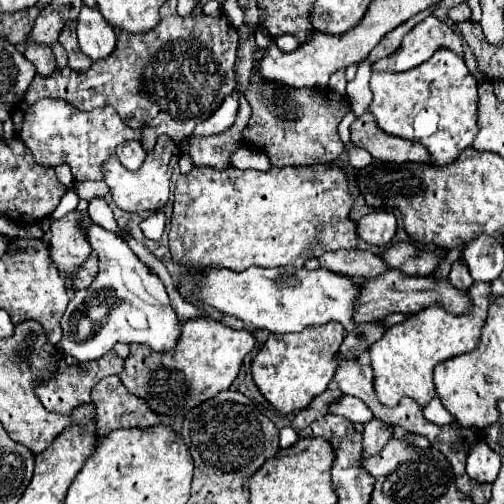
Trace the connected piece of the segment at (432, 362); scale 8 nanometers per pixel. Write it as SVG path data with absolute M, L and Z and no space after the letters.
M475 283L475 291L467 291L471 301L471 309L453 315L443 309L441 303L429 305L417 315L411 315L407 321L393 325L385 331L385 335L371 345L371 363L375 371L375 391L383 405L395 407L401 397L415 399L421 407L425 407L435 397L433 385L433 369L437 363L457 357L461 353L469 353L479 345L481 327L485 325L487 307L489 307L491 283Z

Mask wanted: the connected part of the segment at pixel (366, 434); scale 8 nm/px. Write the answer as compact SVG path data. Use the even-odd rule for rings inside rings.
M373 419L373 421L365 423L365 429L363 429L363 457L369 459L369 457L377 455L387 445L389 439L391 439L391 429L385 427L381 421Z

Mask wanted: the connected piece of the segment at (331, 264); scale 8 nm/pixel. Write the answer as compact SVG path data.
M329 251L319 257L321 269L341 273L345 277L377 277L385 273L385 263L371 251Z

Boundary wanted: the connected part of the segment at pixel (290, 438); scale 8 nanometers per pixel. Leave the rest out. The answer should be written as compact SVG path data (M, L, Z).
M284 427L279 432L279 446L281 449L287 449L297 439L299 439L299 435L297 435L297 431L293 427Z

